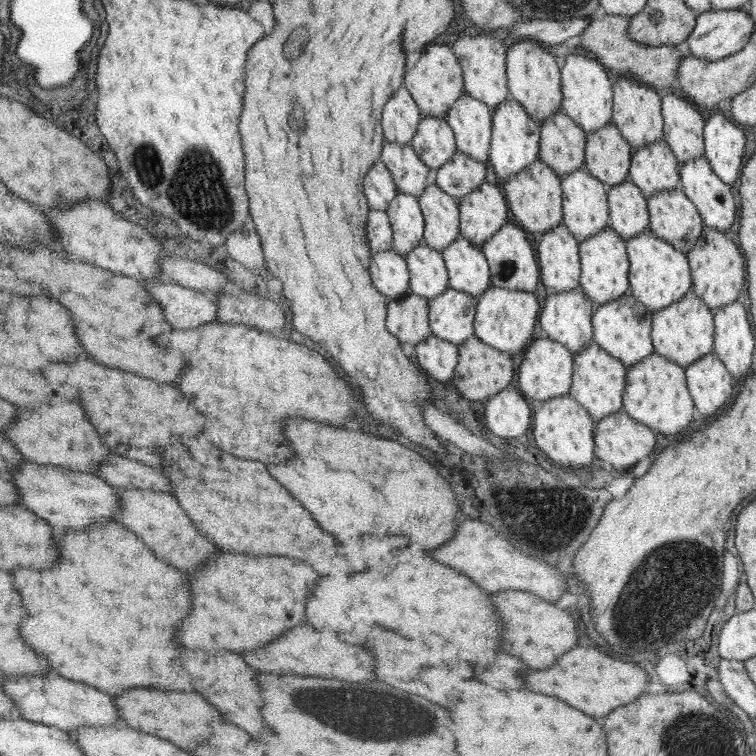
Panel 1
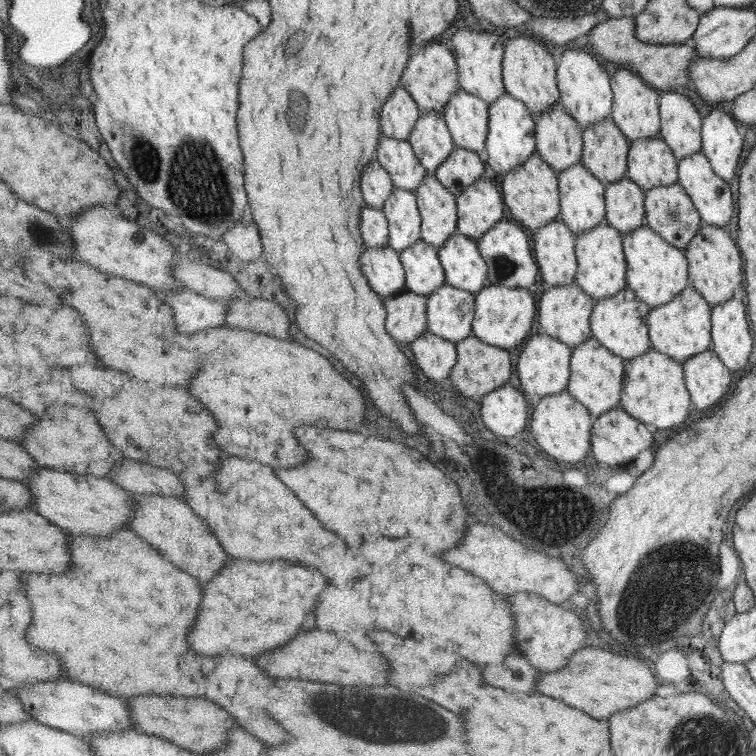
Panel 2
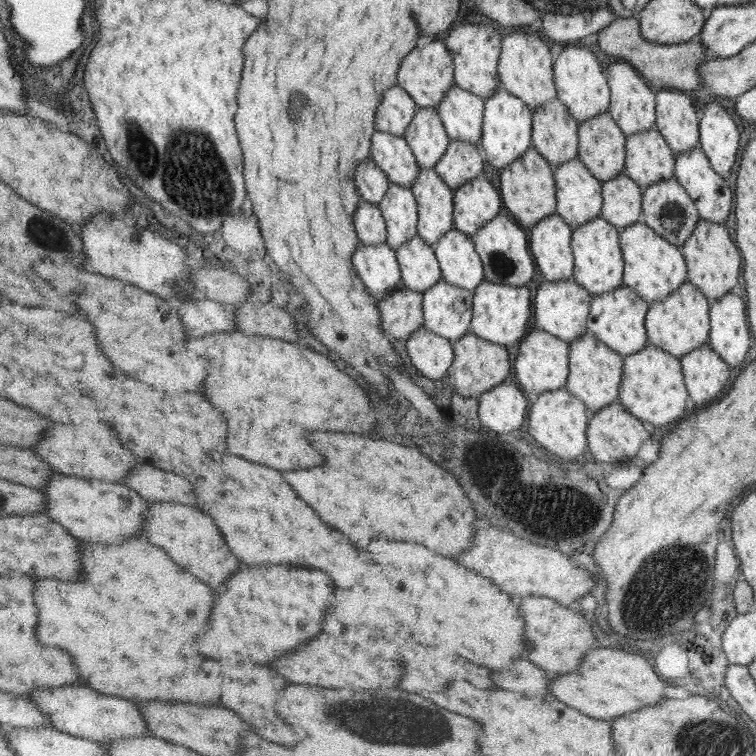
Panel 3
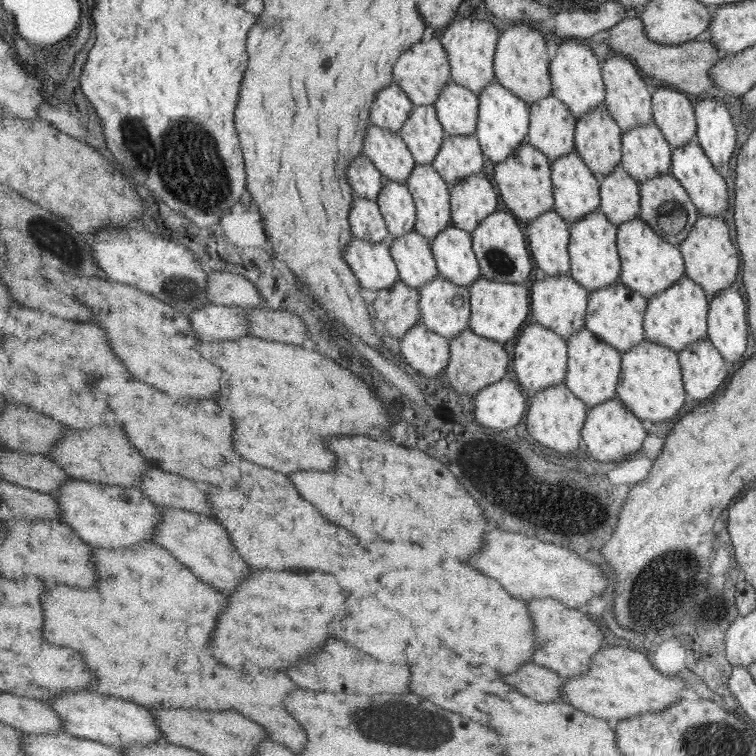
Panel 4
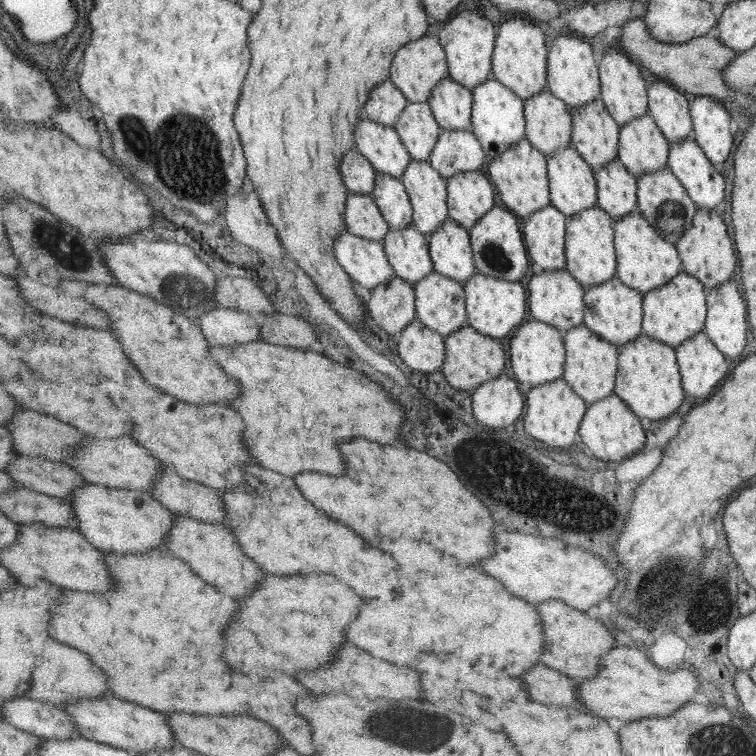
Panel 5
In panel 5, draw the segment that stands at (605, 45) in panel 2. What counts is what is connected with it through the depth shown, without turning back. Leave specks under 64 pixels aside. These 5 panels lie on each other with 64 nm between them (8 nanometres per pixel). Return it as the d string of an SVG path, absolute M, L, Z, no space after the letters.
M642 18L630 20L621 26L622 35L618 42L624 52L638 59L640 66L652 72L658 79L669 80L669 84L674 84L681 91L690 92L695 95L710 95L714 98L723 99L733 95L731 86L724 80L724 70L728 68L728 63L736 58L740 52L728 48L722 40L706 35L689 40L687 43L666 43L658 41L651 36Z

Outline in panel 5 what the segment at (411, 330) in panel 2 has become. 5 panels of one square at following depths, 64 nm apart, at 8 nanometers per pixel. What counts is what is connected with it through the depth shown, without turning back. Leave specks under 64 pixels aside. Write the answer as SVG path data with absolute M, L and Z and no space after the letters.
M396 277L388 284L372 289L371 294L367 310L375 329L397 336L416 319L415 301L418 297L414 286L406 281Z

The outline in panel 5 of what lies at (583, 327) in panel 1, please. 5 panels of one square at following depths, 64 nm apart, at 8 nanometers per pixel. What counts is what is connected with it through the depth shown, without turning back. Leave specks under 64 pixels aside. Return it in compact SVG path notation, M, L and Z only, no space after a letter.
M566 269L544 271L543 274L533 276L528 284L528 310L530 318L560 328L566 334L571 328L583 324L586 318L586 288Z

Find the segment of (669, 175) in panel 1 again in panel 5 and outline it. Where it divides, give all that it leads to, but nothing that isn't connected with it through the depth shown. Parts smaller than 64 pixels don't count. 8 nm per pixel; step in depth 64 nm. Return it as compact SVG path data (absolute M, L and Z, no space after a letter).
M650 114L631 120L621 128L618 159L636 176L668 166L668 140Z

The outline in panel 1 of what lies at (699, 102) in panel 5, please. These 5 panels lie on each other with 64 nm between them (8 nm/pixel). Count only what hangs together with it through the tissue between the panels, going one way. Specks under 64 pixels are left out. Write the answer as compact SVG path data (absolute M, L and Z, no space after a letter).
M721 111L708 119L706 143L704 156L710 161L711 168L720 180L734 184L740 178L740 170L743 170L746 134L730 122L729 115Z

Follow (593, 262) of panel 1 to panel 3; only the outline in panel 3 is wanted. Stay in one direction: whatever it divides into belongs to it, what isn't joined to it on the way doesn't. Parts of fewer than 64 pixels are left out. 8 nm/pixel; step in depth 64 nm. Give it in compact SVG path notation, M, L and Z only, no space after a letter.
M596 216L590 223L576 228L572 235L571 247L575 255L575 273L572 277L578 285L582 285L592 296L602 295L606 292L616 291L622 286L622 270L625 270L620 252L620 239L615 225Z

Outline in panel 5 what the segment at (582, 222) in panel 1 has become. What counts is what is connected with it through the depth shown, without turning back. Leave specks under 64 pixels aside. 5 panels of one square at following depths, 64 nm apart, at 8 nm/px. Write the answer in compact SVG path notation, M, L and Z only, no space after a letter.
M568 146L548 155L552 205L569 218L596 204L596 180L583 156Z

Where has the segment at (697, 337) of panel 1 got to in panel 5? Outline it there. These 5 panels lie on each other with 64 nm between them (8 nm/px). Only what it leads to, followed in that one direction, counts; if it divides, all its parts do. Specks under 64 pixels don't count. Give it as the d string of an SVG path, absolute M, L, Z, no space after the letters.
M681 271L671 283L667 283L656 291L646 292L644 300L644 333L651 340L659 341L672 348L699 335L706 327L706 294L702 282L696 280L691 274Z

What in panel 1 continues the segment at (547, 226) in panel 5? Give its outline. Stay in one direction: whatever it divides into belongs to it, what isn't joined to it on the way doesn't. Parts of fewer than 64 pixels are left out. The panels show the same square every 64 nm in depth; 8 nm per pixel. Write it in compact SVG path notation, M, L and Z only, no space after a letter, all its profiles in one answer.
M560 224L551 231L536 238L536 251L539 252L542 284L548 291L572 291L581 285L578 240L567 228Z

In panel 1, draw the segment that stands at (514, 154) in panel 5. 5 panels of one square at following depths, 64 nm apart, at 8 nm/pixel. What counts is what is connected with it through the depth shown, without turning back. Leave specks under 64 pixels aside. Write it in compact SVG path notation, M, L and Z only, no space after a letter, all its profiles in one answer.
M541 159L515 176L510 176L503 185L517 223L526 232L532 232L535 238L558 227L562 222L563 188L560 188L560 180L554 169Z

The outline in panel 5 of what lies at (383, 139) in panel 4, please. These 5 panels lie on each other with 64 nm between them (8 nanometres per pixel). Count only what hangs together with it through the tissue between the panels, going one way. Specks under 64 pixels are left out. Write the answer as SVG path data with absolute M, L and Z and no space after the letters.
M366 116L356 124L355 146L371 161L378 174L387 173L399 179L412 159L394 127L380 124Z

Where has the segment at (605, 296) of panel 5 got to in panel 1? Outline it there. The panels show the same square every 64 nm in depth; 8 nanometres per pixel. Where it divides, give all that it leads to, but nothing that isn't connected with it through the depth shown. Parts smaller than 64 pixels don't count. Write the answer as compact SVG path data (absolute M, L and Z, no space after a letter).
M627 292L612 303L597 306L594 311L594 343L606 349L612 356L619 357L628 369L654 352L653 341L650 340L650 312L631 293Z

